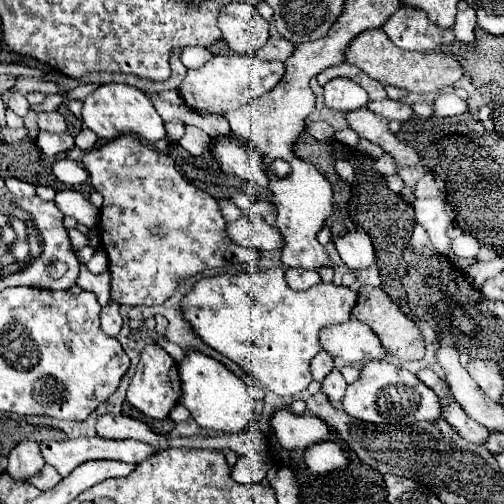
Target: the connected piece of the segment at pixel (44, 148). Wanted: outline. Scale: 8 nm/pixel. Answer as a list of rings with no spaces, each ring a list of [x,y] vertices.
[[[40,130],[36,136],[36,148],[38,148],[42,160],[50,160],[50,158],[56,158],[58,154],[64,154],[66,150],[74,148],[74,138],[68,132],[62,132],[58,136],[58,134]]]

